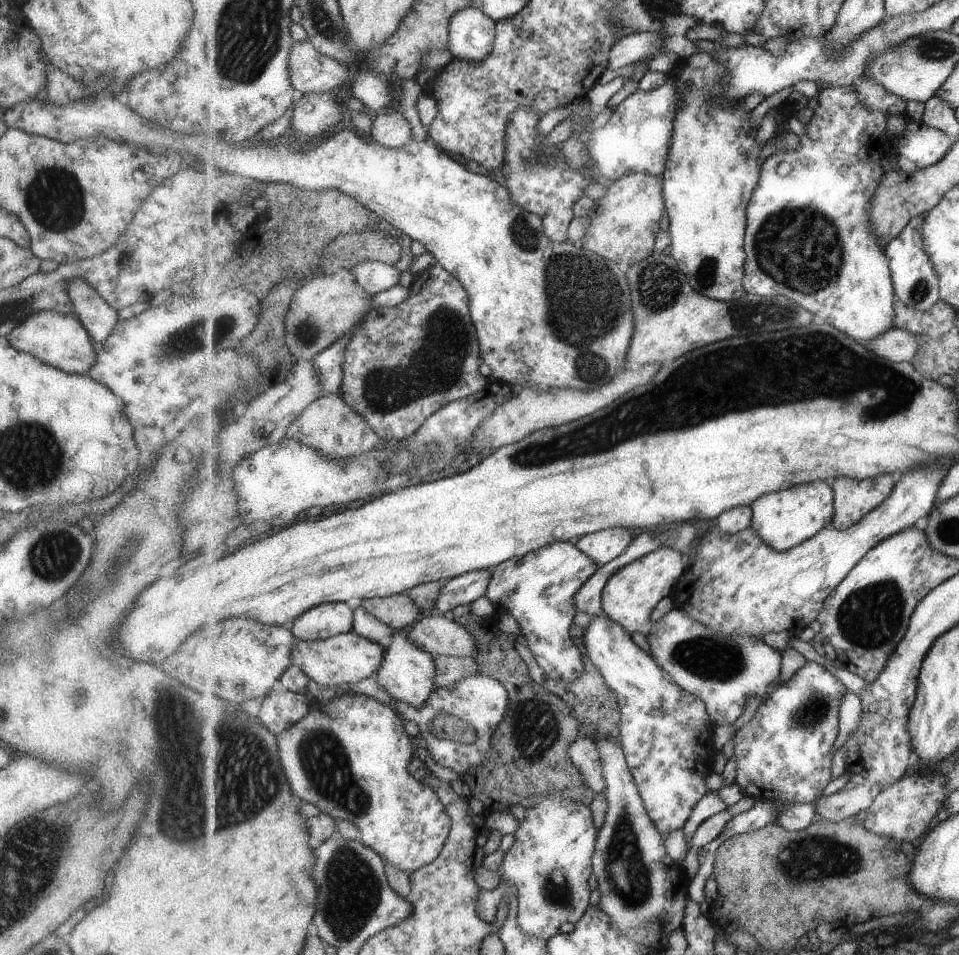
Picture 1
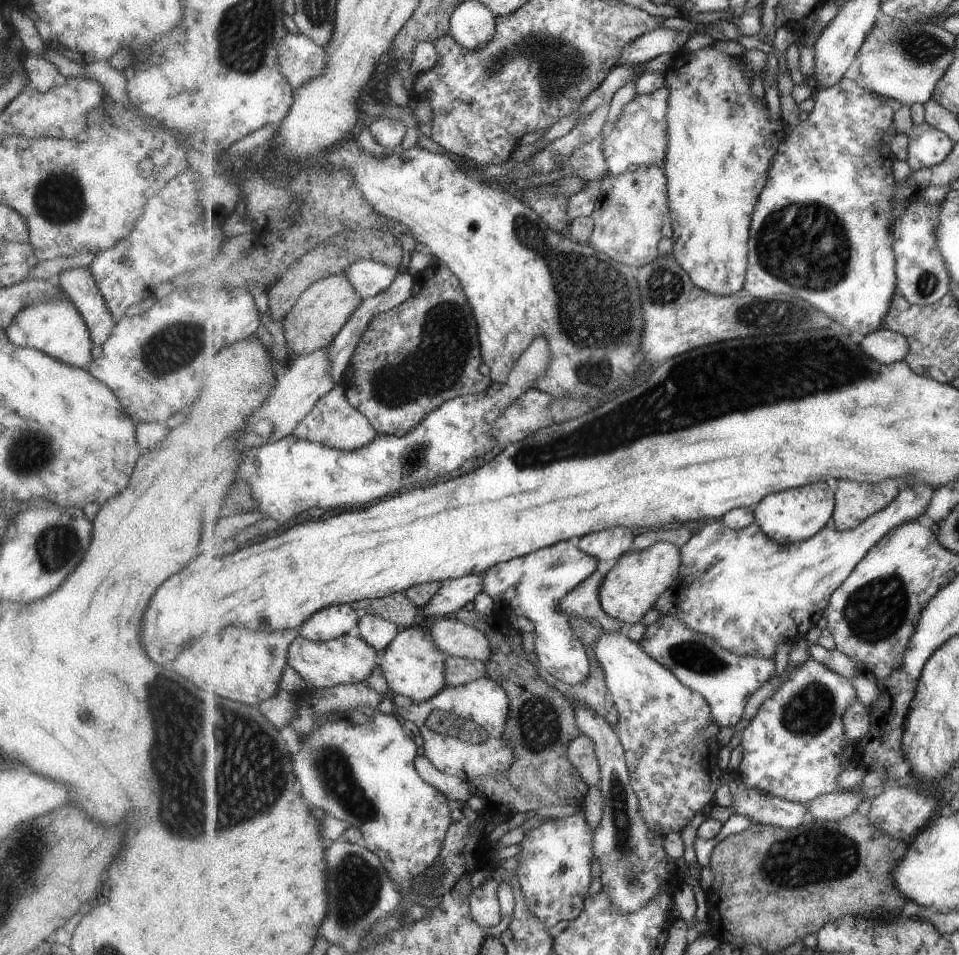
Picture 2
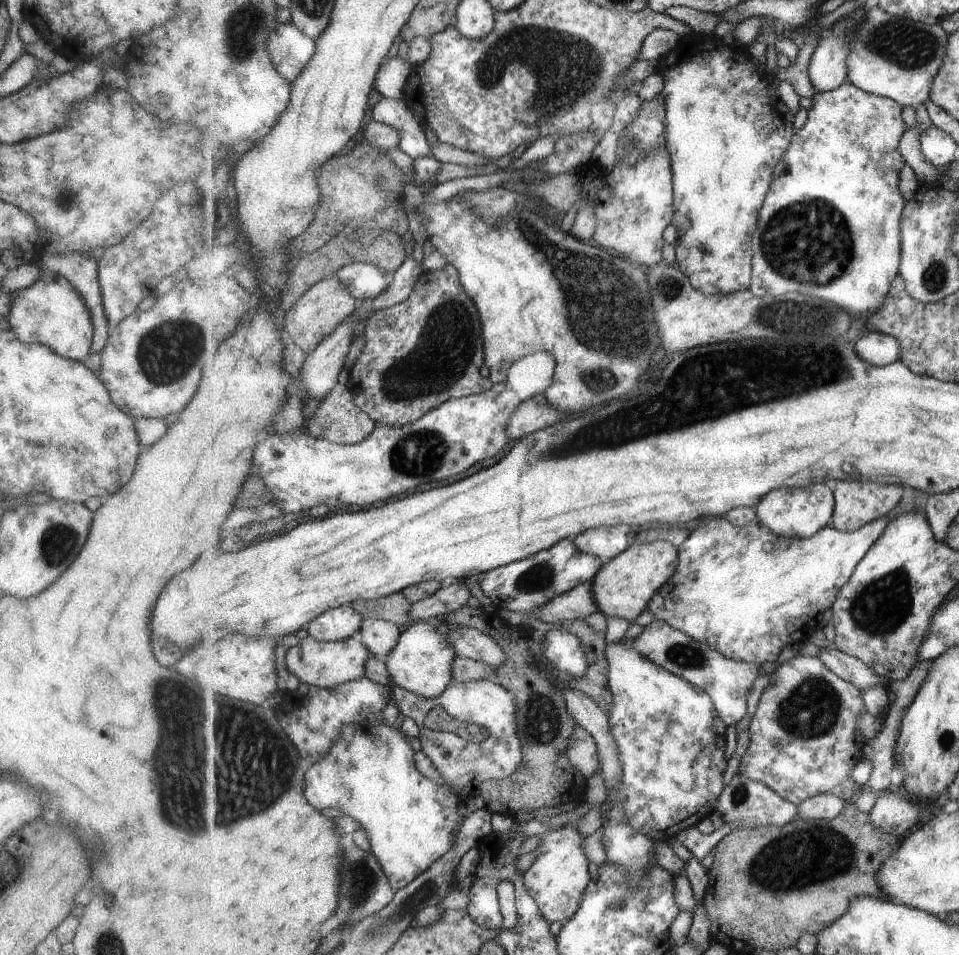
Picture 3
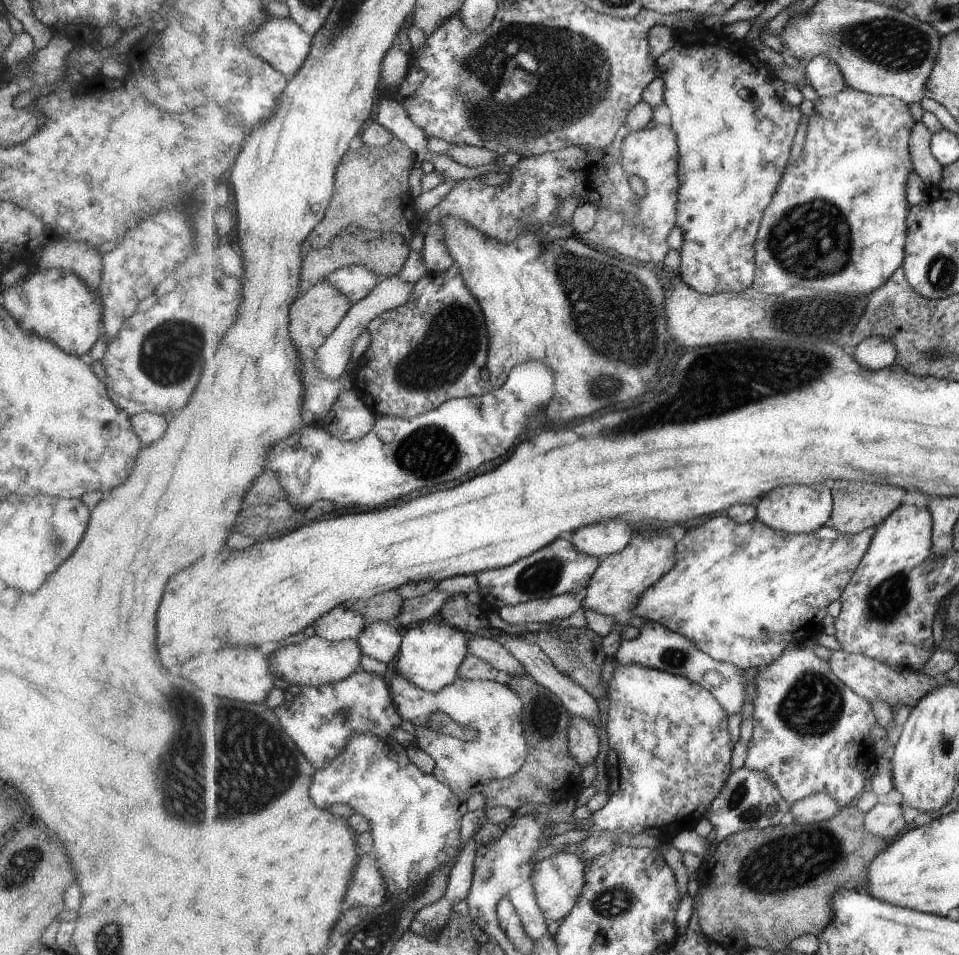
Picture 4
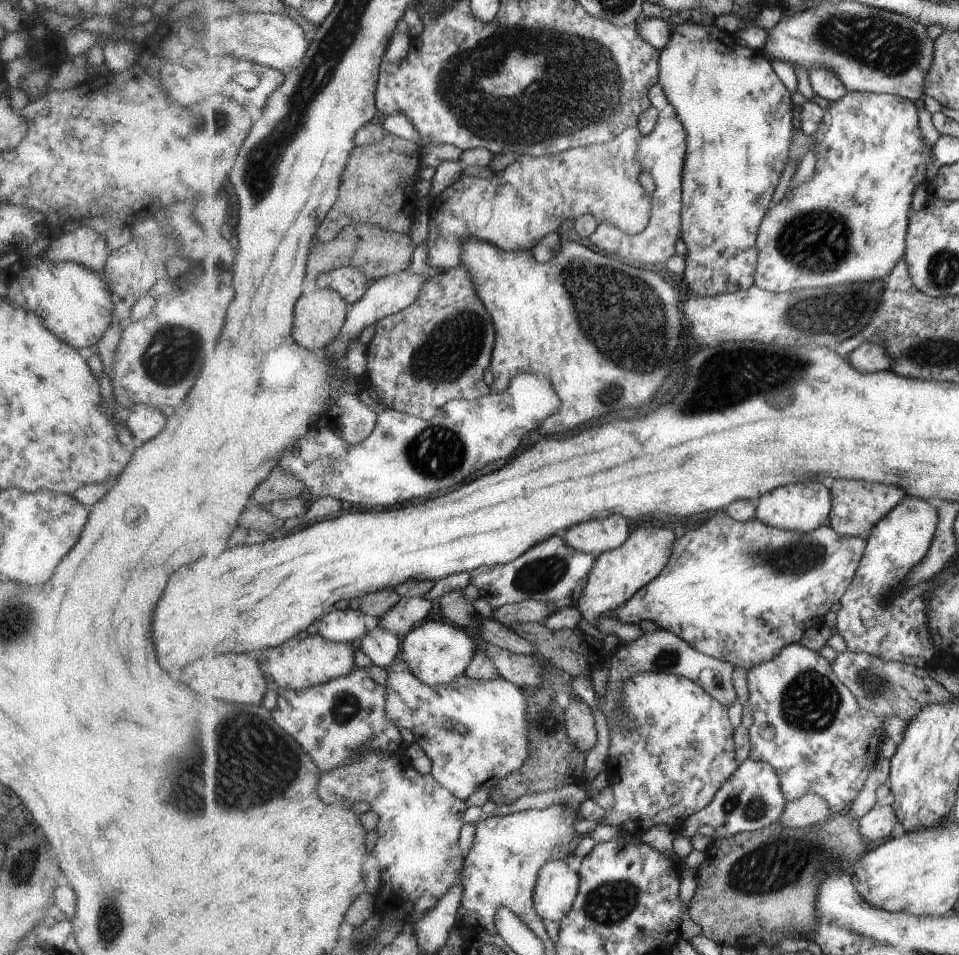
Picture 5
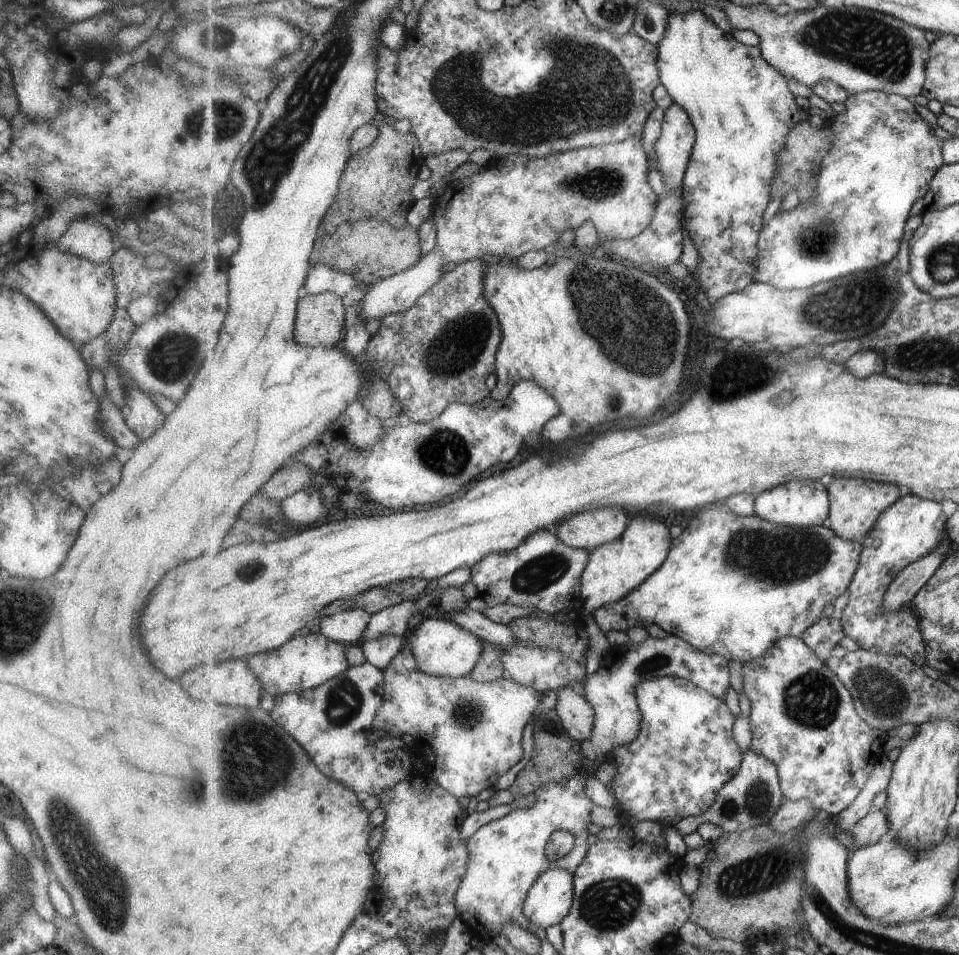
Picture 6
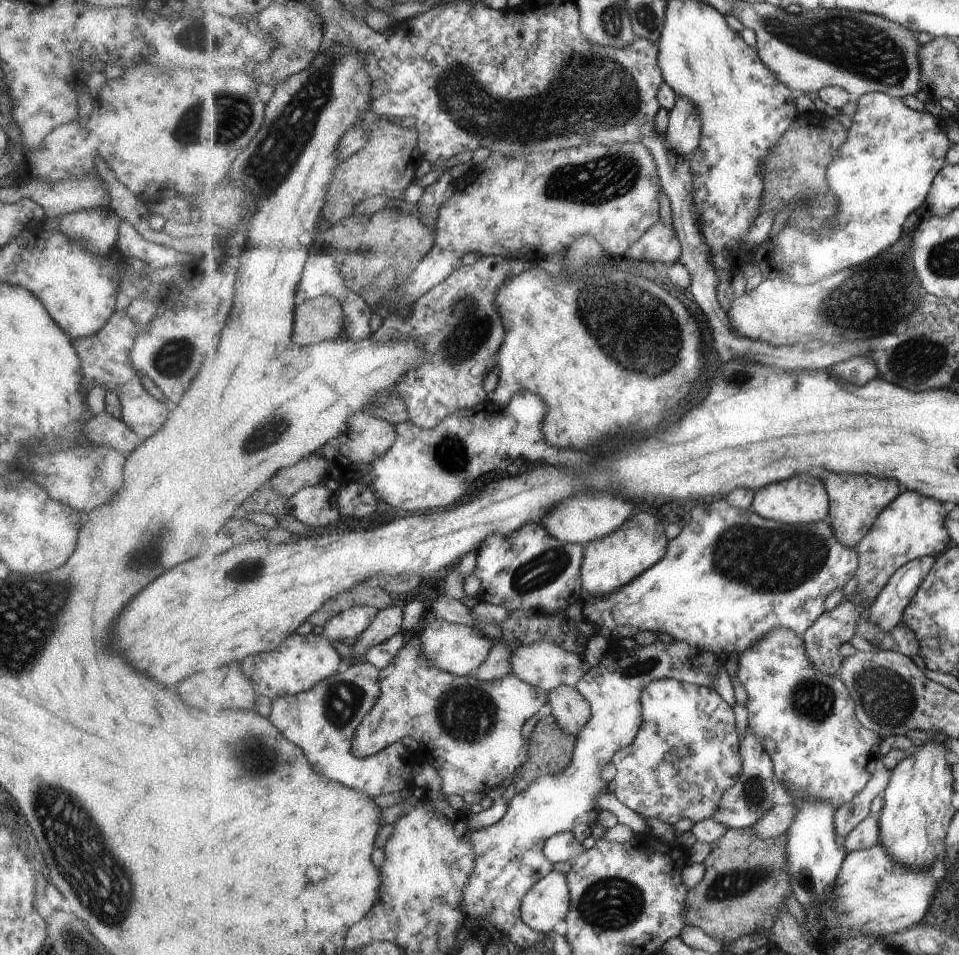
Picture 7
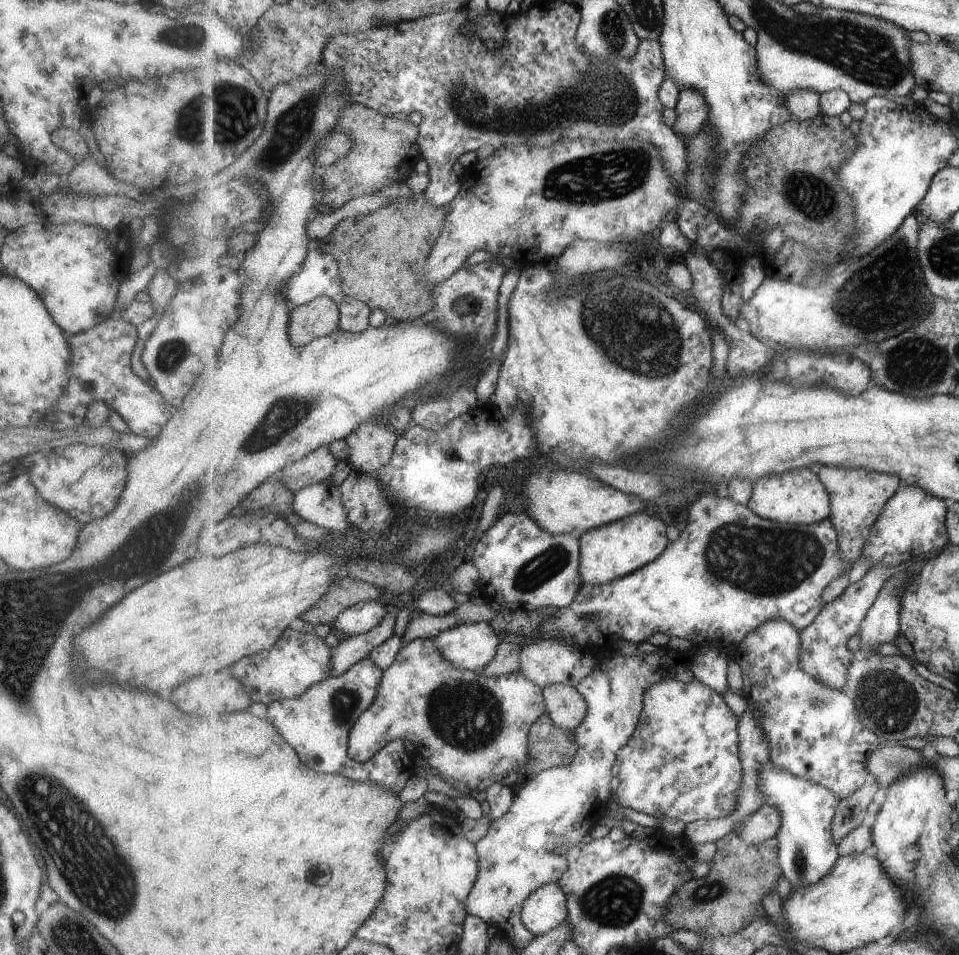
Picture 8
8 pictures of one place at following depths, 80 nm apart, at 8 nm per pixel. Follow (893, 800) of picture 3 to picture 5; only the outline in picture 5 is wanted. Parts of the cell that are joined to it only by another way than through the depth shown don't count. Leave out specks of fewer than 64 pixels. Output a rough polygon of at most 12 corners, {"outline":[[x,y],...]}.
{"outline":[[891,804],[876,805],[860,819],[868,842],[891,838],[899,819]]}

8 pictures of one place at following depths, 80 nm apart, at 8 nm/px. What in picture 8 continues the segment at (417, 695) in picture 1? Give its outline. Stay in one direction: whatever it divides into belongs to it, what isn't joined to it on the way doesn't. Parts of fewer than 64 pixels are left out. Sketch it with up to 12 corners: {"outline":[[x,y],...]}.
{"outline":[[459,624],[432,638],[455,668],[479,671],[501,638],[491,624]]}

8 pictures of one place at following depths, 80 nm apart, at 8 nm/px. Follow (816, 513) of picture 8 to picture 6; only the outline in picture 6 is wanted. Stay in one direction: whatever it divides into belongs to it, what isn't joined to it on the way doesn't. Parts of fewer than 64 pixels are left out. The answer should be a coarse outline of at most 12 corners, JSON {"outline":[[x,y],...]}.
{"outline":[[794,480],[763,491],[756,514],[793,528],[823,525],[827,482]]}

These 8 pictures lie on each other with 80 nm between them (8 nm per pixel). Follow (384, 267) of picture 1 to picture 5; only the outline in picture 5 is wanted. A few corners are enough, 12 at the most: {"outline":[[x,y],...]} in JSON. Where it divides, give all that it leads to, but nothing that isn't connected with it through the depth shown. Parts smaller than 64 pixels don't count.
{"outline":[[355,267],[321,273],[316,289],[338,292],[349,306],[371,284]]}

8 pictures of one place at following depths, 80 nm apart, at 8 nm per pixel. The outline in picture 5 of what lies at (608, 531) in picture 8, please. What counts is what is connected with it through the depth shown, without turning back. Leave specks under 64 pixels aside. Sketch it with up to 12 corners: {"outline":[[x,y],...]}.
{"outline":[[634,525],[597,556],[574,600],[583,618],[628,603],[666,568],[675,532]]}

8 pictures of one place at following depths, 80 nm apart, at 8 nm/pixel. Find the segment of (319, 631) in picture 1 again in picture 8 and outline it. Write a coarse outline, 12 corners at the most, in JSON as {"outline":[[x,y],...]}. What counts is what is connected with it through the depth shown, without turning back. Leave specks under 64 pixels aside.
{"outline":[[371,600],[341,612],[331,630],[341,637],[371,631],[392,610]]}

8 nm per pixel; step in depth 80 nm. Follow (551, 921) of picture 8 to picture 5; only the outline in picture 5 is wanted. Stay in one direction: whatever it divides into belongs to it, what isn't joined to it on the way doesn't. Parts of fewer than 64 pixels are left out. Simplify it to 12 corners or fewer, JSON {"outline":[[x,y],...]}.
{"outline":[[565,861],[539,873],[534,908],[545,922],[573,910],[582,878]]}

